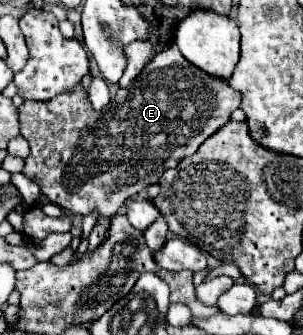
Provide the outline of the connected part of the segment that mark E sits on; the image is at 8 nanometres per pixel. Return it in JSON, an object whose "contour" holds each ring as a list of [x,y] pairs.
{"contour":[[[171,43],[159,57],[153,57],[145,69],[127,87],[119,87],[109,105],[95,111],[87,99],[81,83],[71,93],[61,93],[49,101],[25,101],[19,107],[21,135],[31,145],[31,155],[25,159],[23,175],[41,187],[41,193],[55,205],[73,215],[89,215],[97,211],[97,221],[111,221],[111,217],[125,205],[127,199],[157,183],[167,169],[177,167],[185,157],[193,155],[199,145],[219,131],[229,115],[239,107],[239,93],[217,77],[207,77],[195,69]]]}

